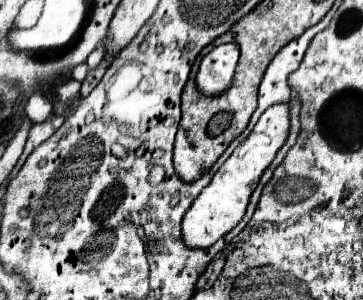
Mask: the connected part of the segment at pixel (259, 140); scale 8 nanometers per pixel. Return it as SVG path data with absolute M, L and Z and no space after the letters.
M274 104L268 108L260 120L256 122L252 134L236 146L236 150L228 156L228 160L214 174L212 182L196 196L192 206L182 218L182 238L188 248L208 248L224 234L228 234L244 216L250 194L254 192L262 172L274 160L276 152L282 148L290 128L288 104Z

